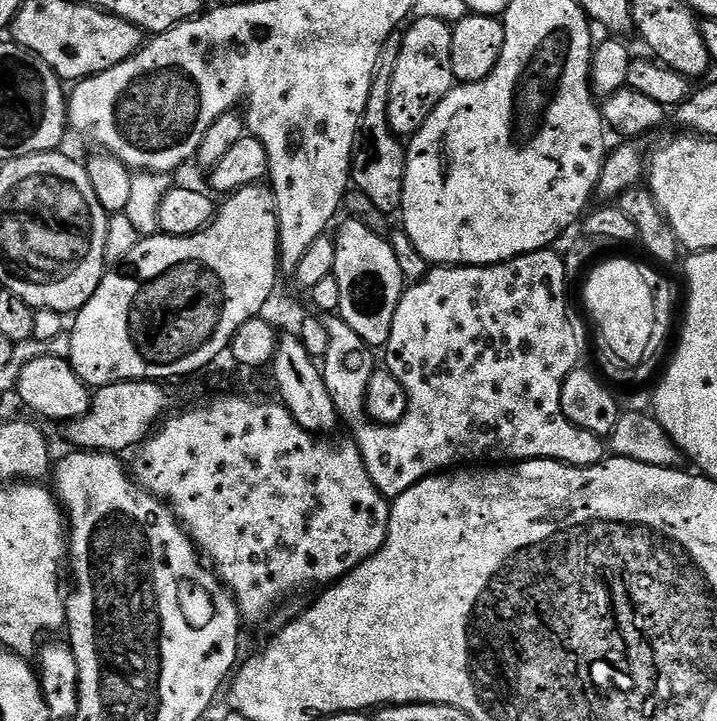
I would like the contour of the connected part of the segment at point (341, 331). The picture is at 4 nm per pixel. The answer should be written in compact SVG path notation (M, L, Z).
M328 314L323 317L326 326L326 338L330 343L326 345L326 354L322 357L322 371L326 390L330 390L330 398L336 407L336 415L351 426L365 423L366 409L364 399L370 386L370 378L378 371L378 356L368 343L352 329L339 314Z

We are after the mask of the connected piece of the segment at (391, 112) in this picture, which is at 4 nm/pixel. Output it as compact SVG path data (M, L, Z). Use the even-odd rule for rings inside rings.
M422 18L421 20L413 19L407 28L408 32L403 33L402 50L396 59L388 91L388 125L392 133L401 138L411 138L418 130L422 130L426 118L430 118L438 102L442 102L442 98L446 98L446 94L454 87L452 63L450 62L453 25L442 22L438 18Z

